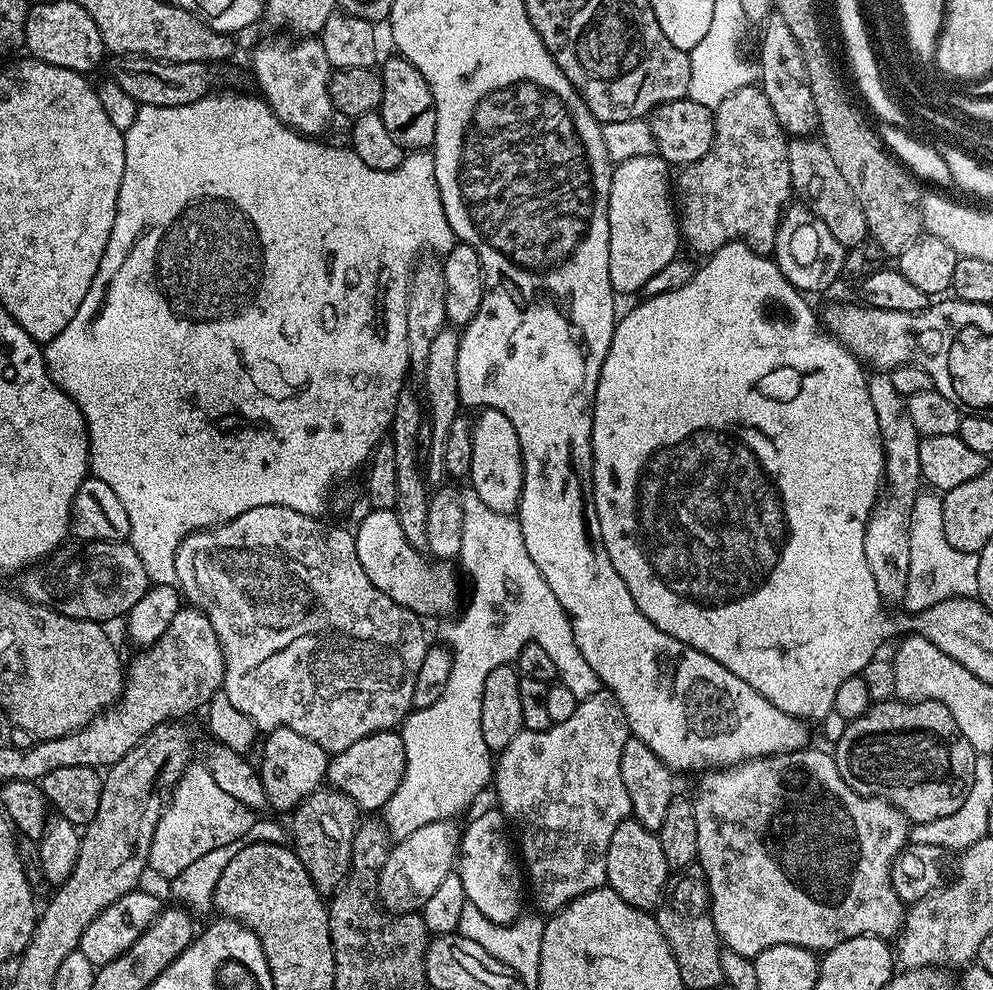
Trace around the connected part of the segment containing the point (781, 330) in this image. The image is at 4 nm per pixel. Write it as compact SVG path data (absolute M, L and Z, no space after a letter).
M735 240L718 251L711 253L703 265L697 267L694 278L682 286L682 290L670 290L670 294L658 294L641 299L637 308L632 308L628 313L619 317L614 338L610 342L610 350L604 358L602 374L598 378L596 387L596 404L592 408L592 497L598 514L598 526L602 530L602 542L606 546L606 554L610 554L610 562L618 574L622 574L622 582L626 582L626 590L630 590L630 598L666 634L678 638L686 646L714 658L714 662L722 662L730 674L738 674L746 686L754 686L766 702L773 704L778 710L786 714L796 716L805 722L812 720L824 720L833 715L834 694L838 694L838 686L846 682L846 678L858 676L863 673L867 664L877 659L876 652L885 647L882 634L890 631L891 622L888 616L882 615L885 602L878 594L878 586L874 584L874 574L870 574L870 566L866 566L866 546L864 535L872 508L876 505L876 498L880 495L882 481L884 479L884 451L882 450L882 438L878 430L878 418L874 415L874 405L870 403L870 390L868 389L868 376L865 365L861 364L843 344L836 341L835 336L822 330L818 323L818 312L815 312L807 304L805 293L799 292L782 274L782 270L776 265L775 259L769 258L763 252L755 252L749 244L742 240Z

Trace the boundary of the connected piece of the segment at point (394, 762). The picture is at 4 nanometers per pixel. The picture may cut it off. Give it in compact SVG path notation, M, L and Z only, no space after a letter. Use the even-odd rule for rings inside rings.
M399 731L375 732L366 738L358 738L354 746L335 753L328 762L327 783L345 792L358 807L368 814L383 809L386 801L398 790L398 782L404 780L406 770L406 746Z

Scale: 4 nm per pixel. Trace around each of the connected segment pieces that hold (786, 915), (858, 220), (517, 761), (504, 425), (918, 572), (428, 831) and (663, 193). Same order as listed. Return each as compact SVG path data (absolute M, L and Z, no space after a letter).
M815 746L799 748L796 752L779 752L773 756L760 756L756 760L744 760L726 768L709 770L699 777L696 796L691 797L694 806L694 822L698 822L698 850L696 859L704 871L708 883L708 895L712 902L712 917L724 948L743 956L755 958L770 946L802 946L817 954L828 952L838 942L846 942L859 936L880 936L891 941L899 937L904 927L906 905L894 894L892 863L909 843L910 822L887 800L874 796L860 796L838 774L838 766L831 755L819 752Z
M811 135L789 139L788 161L790 162L790 182L793 193L808 205L808 209L815 216L822 218L822 222L826 222L830 234L834 234L834 238L838 238L838 242L842 242L842 246L846 250L869 239L866 214L862 214L862 206L858 202L858 198L854 198L854 190L850 190L846 178L842 178L842 170L835 164L834 158L830 158L830 150L826 150L823 139L813 138Z
M601 690L588 700L579 701L573 716L566 718L566 722L553 724L544 732L522 730L514 742L495 757L494 789L500 799L498 808L509 825L520 831L518 856L526 873L530 896L536 899L541 913L559 912L574 898L607 885L606 850L610 838L619 824L632 815L630 794L626 794L622 782L622 746L626 746L629 738L622 706L611 692Z
M492 407L485 408L472 424L472 470L470 486L490 506L492 512L517 511L520 503L520 491L524 481L522 458L516 447L518 434L514 434L514 426L510 426L510 418Z
M921 491L910 514L910 578L903 607L916 613L947 599L975 597L977 590L977 553L954 550L954 546L946 542L946 526L942 526L942 499L935 491Z
M439 820L430 822L430 826L418 826L418 830L414 830L414 834L410 834L405 840L395 841L389 847L388 857L380 871L380 903L389 912L420 912L430 894L438 890L446 877L453 875L460 851L461 831L460 824L456 825L452 820Z
M659 154L639 156L638 158L626 158L625 160L619 161L612 169L610 202L608 203L608 221L610 222L610 282L612 283L613 292L617 294L623 294L623 292L639 293L646 286L646 282L650 282L650 278L654 278L654 274L658 274L658 270L662 270L662 266L666 266L666 262L677 259L679 252L676 251L682 248L682 237L678 223L678 208L673 200L674 192L670 187L670 180L668 184L668 172L670 172L670 166Z

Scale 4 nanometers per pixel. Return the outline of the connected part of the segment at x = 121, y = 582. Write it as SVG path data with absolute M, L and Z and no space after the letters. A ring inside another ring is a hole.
M86 540L75 545L77 548L61 547L51 558L45 559L39 566L29 566L19 573L19 595L36 604L45 604L56 612L66 614L79 620L95 620L109 622L127 617L138 602L148 595L150 581L146 574L146 566L142 566L142 558L132 549L131 543L118 540Z

